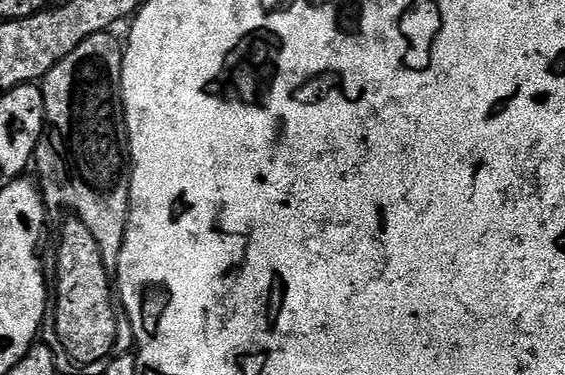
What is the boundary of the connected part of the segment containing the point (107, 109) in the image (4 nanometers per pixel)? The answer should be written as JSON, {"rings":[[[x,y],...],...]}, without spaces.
{"rings":[[[101,31],[92,37],[88,37],[84,41],[80,41],[80,45],[76,45],[76,49],[72,49],[72,53],[68,53],[68,57],[64,57],[64,61],[60,61],[48,74],[46,78],[41,80],[42,100],[44,101],[44,109],[46,110],[46,126],[42,132],[42,139],[38,143],[38,148],[34,151],[33,166],[38,167],[38,184],[39,190],[42,192],[42,198],[46,205],[51,209],[67,207],[69,214],[78,218],[88,227],[89,232],[95,237],[96,243],[99,245],[100,253],[103,255],[103,261],[107,268],[114,269],[118,266],[118,258],[120,257],[120,249],[124,245],[124,233],[126,232],[126,222],[130,216],[130,139],[126,136],[126,112],[122,109],[122,57],[124,54],[123,44],[118,43],[118,39],[114,33],[110,31]]]}

